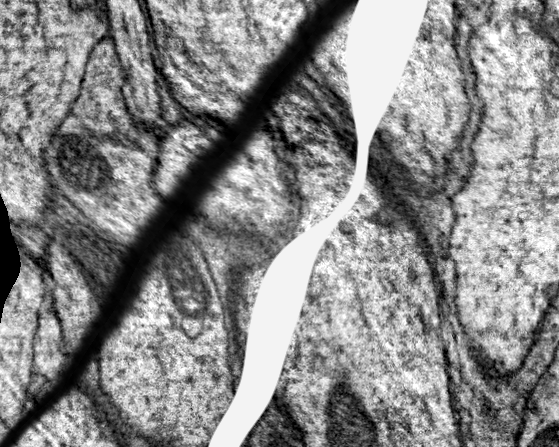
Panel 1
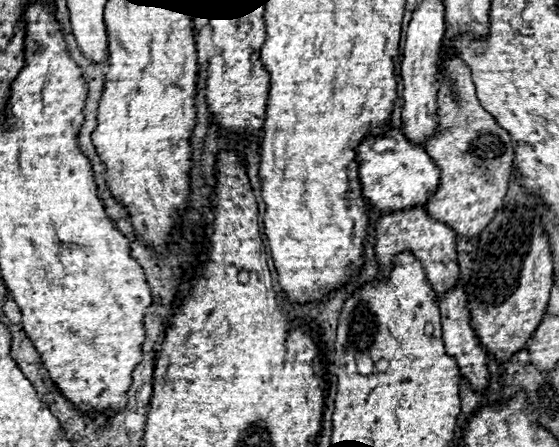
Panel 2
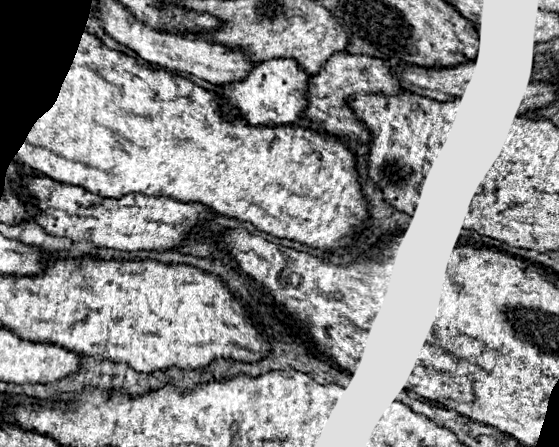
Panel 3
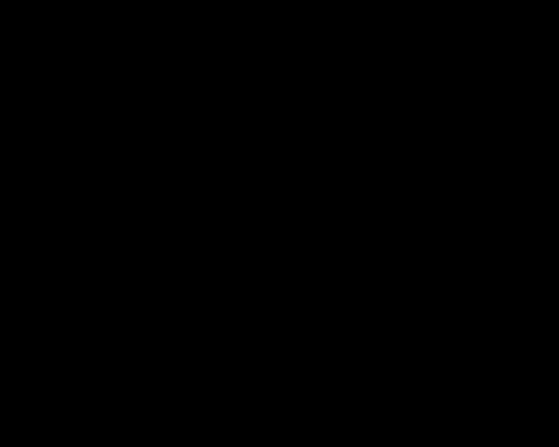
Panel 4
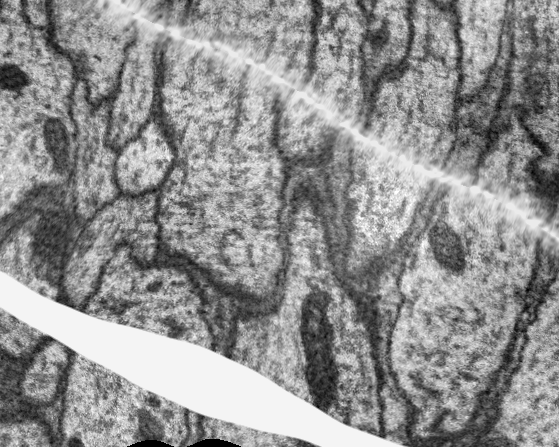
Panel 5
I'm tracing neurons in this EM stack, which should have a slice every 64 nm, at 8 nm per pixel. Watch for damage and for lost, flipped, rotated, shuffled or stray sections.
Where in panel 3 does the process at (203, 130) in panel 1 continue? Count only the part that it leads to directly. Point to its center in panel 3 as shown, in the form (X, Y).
(275, 93)

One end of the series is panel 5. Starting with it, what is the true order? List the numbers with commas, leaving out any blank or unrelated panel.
5, 3, 2, 1

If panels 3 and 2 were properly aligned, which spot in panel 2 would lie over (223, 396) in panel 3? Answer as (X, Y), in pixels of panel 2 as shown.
(93, 226)

